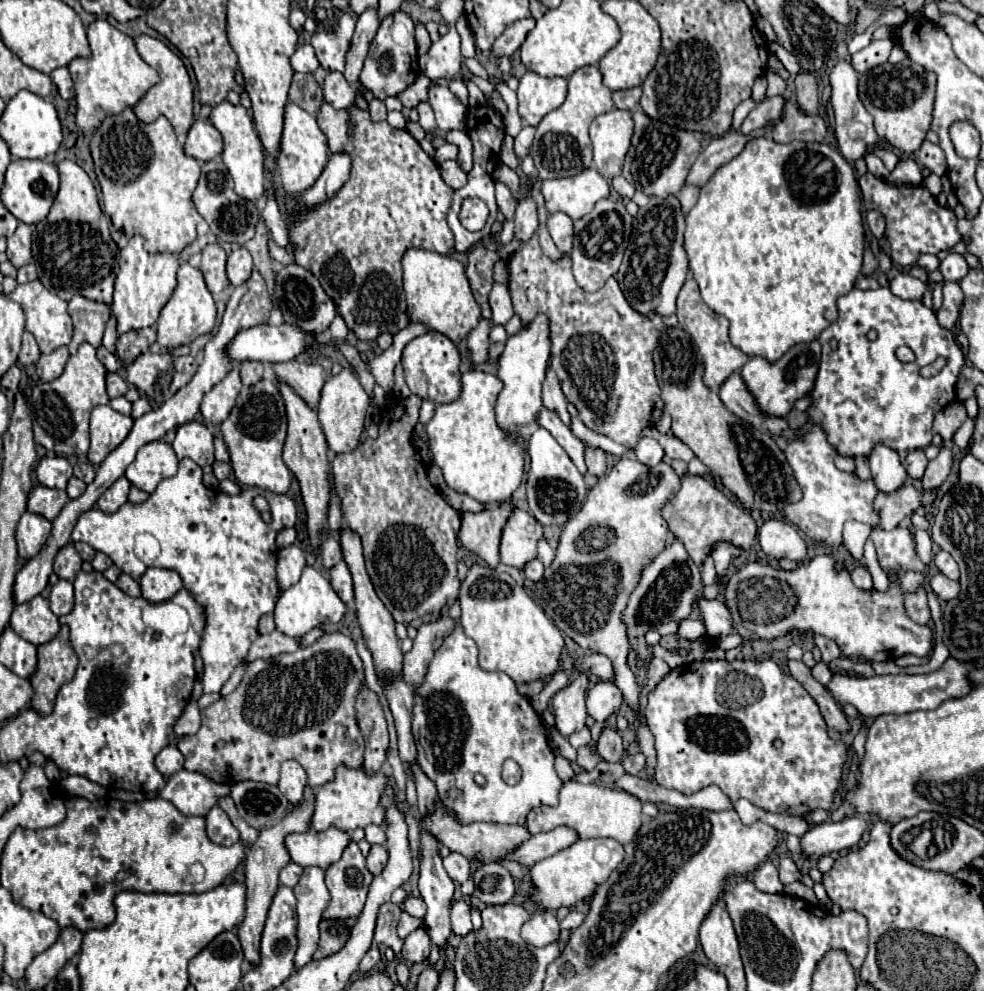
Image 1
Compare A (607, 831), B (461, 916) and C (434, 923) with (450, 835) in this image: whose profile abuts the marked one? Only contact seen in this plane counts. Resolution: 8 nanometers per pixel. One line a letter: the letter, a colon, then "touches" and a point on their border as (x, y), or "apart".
A: touches (526, 829)
B: apart
C: touches (433, 836)

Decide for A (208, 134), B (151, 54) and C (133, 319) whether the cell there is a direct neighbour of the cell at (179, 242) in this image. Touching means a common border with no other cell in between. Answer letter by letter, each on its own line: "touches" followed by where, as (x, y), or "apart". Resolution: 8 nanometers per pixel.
A: touches (189, 155)
B: touches (157, 118)
C: touches (149, 251)

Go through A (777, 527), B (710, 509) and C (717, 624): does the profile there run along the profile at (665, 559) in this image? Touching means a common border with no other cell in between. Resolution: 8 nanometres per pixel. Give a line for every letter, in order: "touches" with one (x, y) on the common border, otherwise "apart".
A: apart
B: touches (686, 550)
C: touches (696, 602)

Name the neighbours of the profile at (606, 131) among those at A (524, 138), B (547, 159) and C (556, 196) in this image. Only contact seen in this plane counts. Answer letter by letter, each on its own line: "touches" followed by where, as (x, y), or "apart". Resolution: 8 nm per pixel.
A: apart
B: touches (590, 136)
C: touches (600, 174)

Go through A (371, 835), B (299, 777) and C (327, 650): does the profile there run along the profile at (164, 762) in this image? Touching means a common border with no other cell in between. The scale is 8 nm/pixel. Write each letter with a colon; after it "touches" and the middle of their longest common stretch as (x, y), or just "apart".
A: apart
B: apart
C: touches (180, 753)

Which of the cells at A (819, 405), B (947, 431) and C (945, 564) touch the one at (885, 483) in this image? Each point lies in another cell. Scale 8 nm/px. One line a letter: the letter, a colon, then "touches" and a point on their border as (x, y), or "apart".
A: touches (882, 444)
B: apart
C: apart

